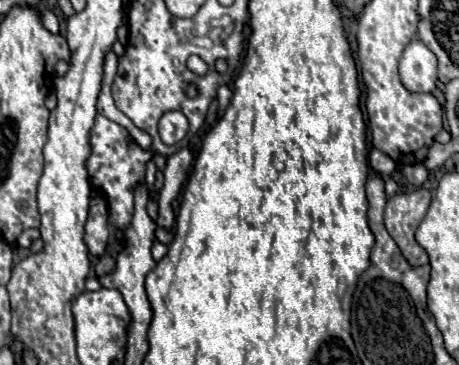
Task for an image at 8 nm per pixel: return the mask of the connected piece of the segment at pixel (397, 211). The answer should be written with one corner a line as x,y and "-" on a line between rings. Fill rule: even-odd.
424,187
412,193
394,195
388,199
386,205
384,225
412,267
428,263
426,251
414,239
414,233
420,221
424,219
428,205
430,205
430,191

